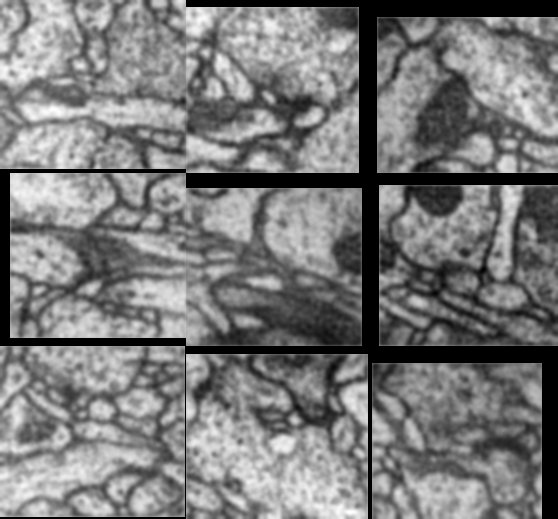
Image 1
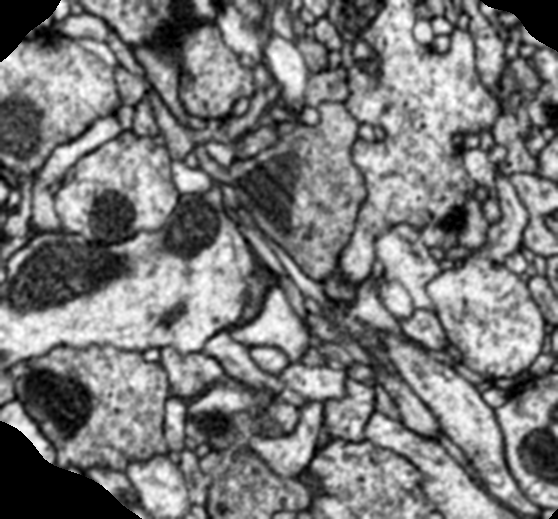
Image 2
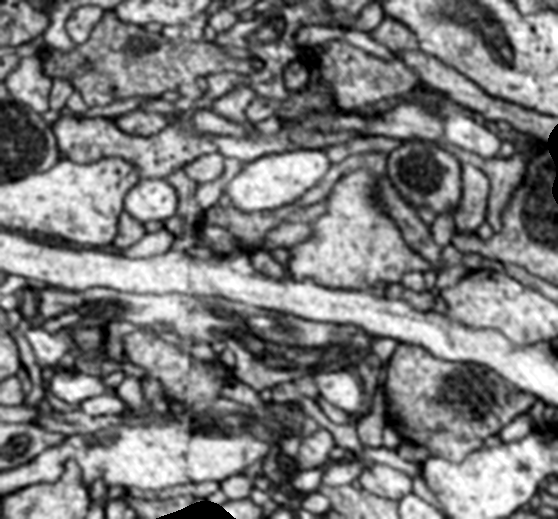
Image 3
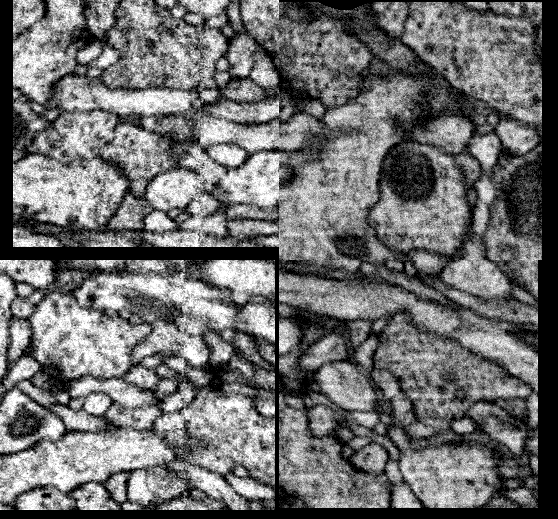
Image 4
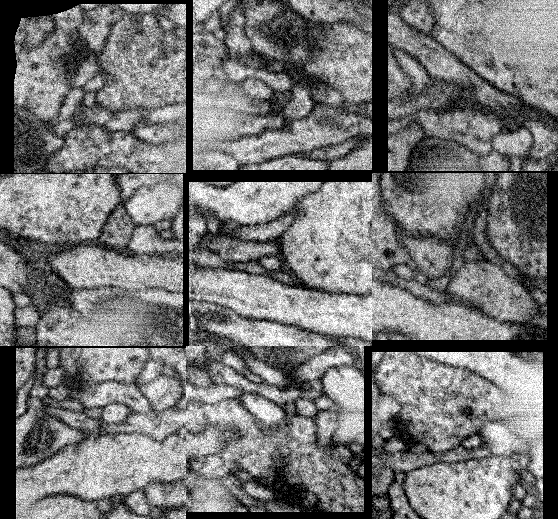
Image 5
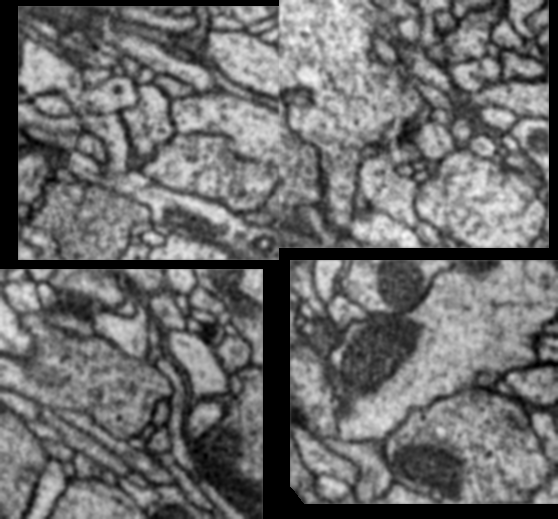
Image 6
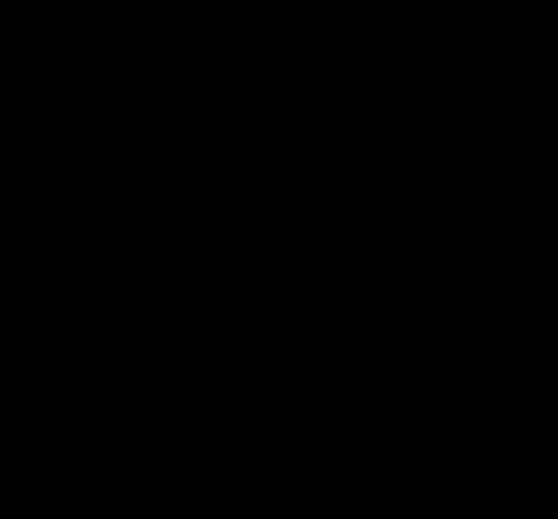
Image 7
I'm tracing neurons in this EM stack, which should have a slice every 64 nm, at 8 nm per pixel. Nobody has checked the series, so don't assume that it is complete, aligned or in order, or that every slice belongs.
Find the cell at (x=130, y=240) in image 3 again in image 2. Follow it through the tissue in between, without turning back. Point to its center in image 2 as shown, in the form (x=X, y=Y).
(x=384, y=403)

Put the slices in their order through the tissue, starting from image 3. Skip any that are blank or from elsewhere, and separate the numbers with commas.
3, 5, 4, 1, 6, 2

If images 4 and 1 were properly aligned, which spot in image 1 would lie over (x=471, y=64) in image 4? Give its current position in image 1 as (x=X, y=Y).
(x=493, y=80)

